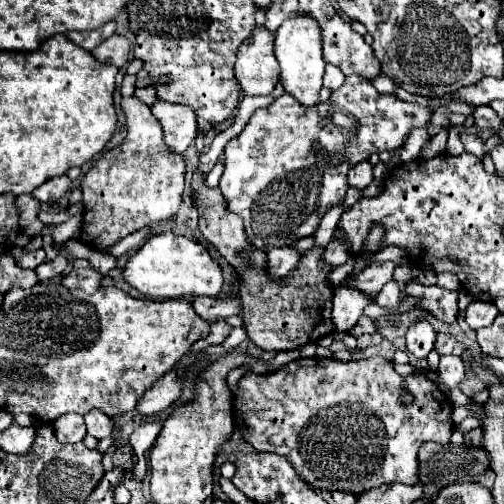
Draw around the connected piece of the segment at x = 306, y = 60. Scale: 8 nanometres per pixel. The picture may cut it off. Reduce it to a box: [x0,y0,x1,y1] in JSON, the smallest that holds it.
[275,16,325,108]

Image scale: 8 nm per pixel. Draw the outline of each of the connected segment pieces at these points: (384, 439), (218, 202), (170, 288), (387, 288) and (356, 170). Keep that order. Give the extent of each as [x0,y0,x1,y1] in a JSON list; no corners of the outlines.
[[233,356,453,494],[191,170,335,350],[125,230,223,298],[377,280,401,310],[349,160,373,190]]

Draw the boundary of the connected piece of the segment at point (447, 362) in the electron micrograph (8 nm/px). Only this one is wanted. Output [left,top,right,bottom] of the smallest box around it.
[439,356,465,388]

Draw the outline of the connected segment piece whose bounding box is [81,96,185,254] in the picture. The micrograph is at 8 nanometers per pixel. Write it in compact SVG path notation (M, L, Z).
M133 96L123 98L121 108L127 118L127 136L123 144L101 154L81 180L81 242L103 254L107 254L115 242L141 230L143 226L171 218L181 204L185 184L183 156L173 154L165 146L161 124L151 114L149 106Z

